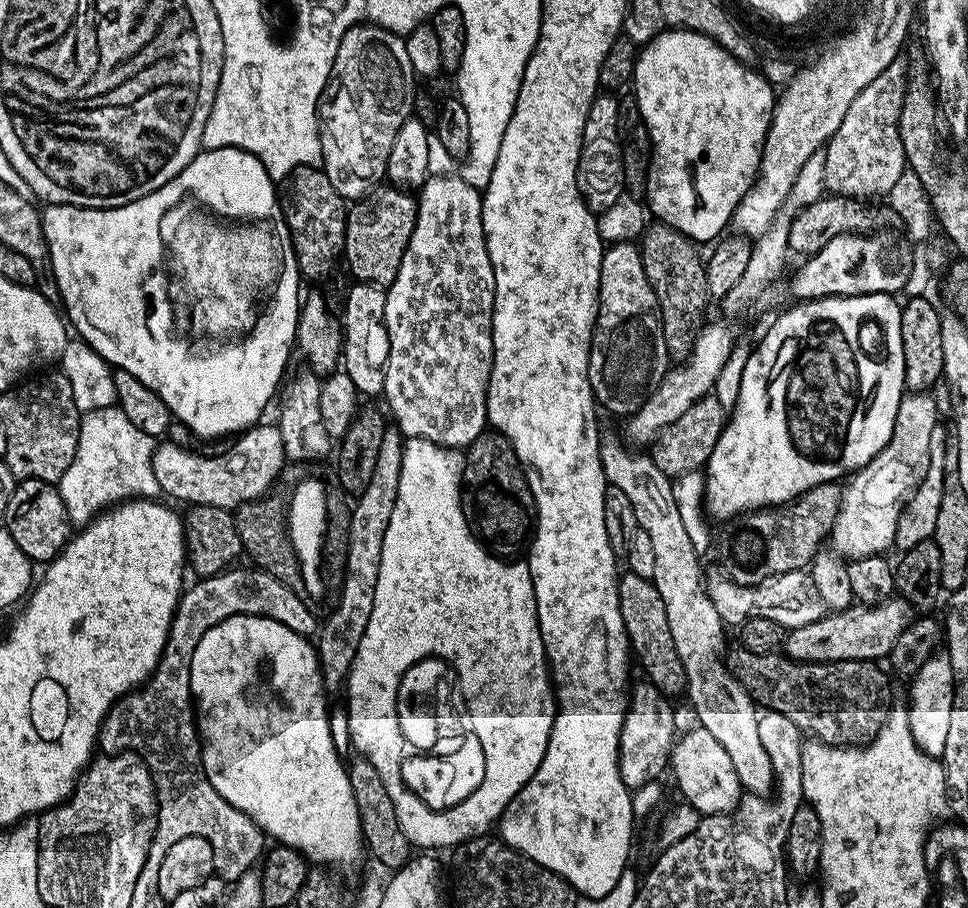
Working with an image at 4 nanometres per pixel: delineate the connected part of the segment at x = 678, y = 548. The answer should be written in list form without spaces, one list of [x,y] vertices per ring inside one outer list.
[[[605,431],[600,438],[600,461],[604,478],[609,485],[618,487],[622,493],[626,494],[630,500],[630,506],[633,507],[638,528],[646,530],[646,534],[650,537],[654,549],[654,578],[651,582],[658,590],[658,594],[662,594],[662,602],[666,606],[666,619],[670,621],[670,638],[674,642],[674,650],[682,662],[682,670],[686,674],[688,683],[686,700],[692,703],[692,708],[696,711],[697,718],[700,719],[697,720],[699,727],[710,730],[714,742],[719,742],[726,749],[726,754],[730,754],[730,762],[734,762],[734,770],[738,773],[741,789],[753,796],[771,797],[778,780],[778,772],[770,762],[770,756],[763,749],[758,734],[761,713],[758,711],[756,701],[733,678],[732,672],[728,669],[725,660],[726,643],[724,644],[726,625],[720,620],[718,611],[705,591],[706,572],[705,569],[700,569],[702,556],[694,550],[694,542],[690,542],[690,537],[686,535],[686,526],[678,514],[678,502],[674,502],[672,480],[666,474],[662,474],[662,470],[658,470],[658,466],[654,466],[654,462],[647,455],[631,456],[627,452],[629,449],[622,443],[621,437],[617,433],[616,436],[612,432]]]

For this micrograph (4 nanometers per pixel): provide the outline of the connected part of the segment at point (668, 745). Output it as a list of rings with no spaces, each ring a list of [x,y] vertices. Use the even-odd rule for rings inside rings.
[[[641,682],[641,684],[633,683],[630,688],[628,698],[628,713],[624,715],[624,725],[622,726],[622,734],[620,735],[620,773],[622,774],[622,782],[626,782],[629,790],[635,790],[659,781],[660,775],[665,775],[666,769],[669,767],[672,758],[672,745],[678,739],[678,731],[676,732],[676,716],[672,713],[673,701],[669,697],[663,696],[652,684]]]

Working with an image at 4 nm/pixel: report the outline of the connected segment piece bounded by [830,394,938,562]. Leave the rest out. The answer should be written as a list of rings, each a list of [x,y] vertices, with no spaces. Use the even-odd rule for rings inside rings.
[[[908,394],[898,406],[898,418],[894,422],[894,434],[890,434],[890,442],[882,446],[880,453],[864,468],[851,473],[850,479],[843,485],[840,497],[838,518],[830,533],[831,547],[845,561],[851,562],[867,556],[878,556],[887,553],[896,540],[898,518],[908,504],[908,499],[918,490],[922,478],[926,478],[926,470],[930,466],[930,433],[938,423],[936,404],[928,394]]]

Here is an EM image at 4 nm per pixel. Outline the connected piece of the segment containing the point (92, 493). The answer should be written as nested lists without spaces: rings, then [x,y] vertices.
[[[118,406],[83,413],[74,462],[70,462],[58,485],[69,525],[88,524],[101,512],[126,500],[159,497],[161,490],[152,465],[153,449],[153,437],[142,434]]]

